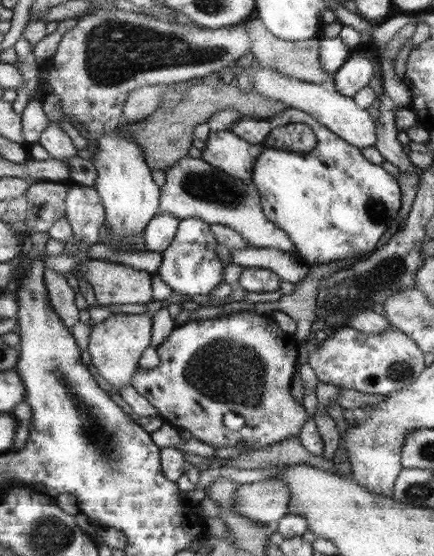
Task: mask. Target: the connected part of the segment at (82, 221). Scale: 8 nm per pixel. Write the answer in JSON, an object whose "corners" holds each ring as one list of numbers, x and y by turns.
{"corners":[[67,185,69,192,65,198,65,215,73,228,72,236,92,246,100,241,99,230,105,223,106,214,101,199,94,187]]}

